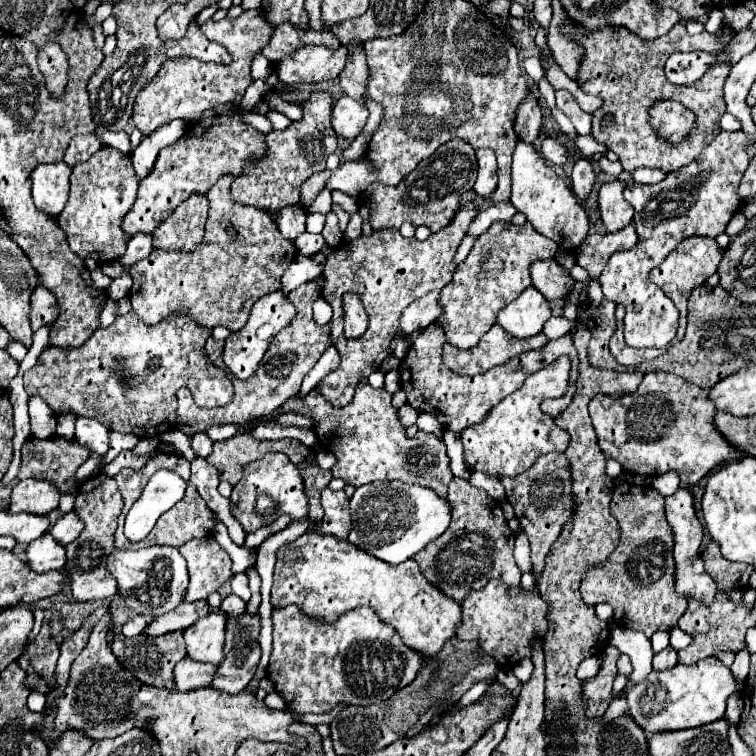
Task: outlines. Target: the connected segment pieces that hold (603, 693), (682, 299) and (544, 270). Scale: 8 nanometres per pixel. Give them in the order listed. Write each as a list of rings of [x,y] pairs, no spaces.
[[[607,646],[605,650],[605,658],[601,664],[601,670],[597,672],[597,676],[583,680],[581,688],[583,688],[583,702],[587,704],[585,714],[587,718],[597,718],[605,712],[605,708],[609,706],[609,702],[613,700],[613,680],[617,676],[617,668],[615,668],[615,660],[619,656],[619,650],[613,646]]]
[[[693,236],[693,238],[685,238],[685,242],[681,242],[681,246],[677,246],[677,250],[673,250],[665,262],[657,268],[651,270],[649,274],[649,280],[653,284],[657,284],[671,300],[673,304],[677,306],[681,318],[679,318],[679,330],[677,330],[677,336],[672,344],[677,344],[683,336],[685,336],[685,326],[687,326],[687,298],[691,294],[691,290],[695,286],[701,286],[705,284],[705,280],[717,272],[717,266],[719,266],[719,260],[723,258],[723,250],[717,246],[717,242],[713,238],[699,238],[699,236]]]
[[[537,260],[531,264],[531,280],[533,286],[549,300],[565,300],[571,290],[575,280],[571,274],[555,260]]]

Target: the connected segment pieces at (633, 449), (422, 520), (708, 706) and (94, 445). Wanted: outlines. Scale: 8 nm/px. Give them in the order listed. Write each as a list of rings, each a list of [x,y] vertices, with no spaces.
[[[647,372],[639,388],[619,400],[597,394],[589,402],[589,414],[605,458],[617,460],[631,474],[653,478],[675,470],[681,484],[697,484],[715,466],[745,458],[713,426],[715,406],[707,390],[669,372]]]
[[[383,480],[365,484],[355,490],[351,500],[351,516],[351,544],[383,562],[401,564],[447,530],[451,522],[451,506],[447,498],[433,494],[433,490],[425,486],[405,484],[401,480]]]
[[[709,656],[691,666],[673,666],[665,672],[651,672],[629,694],[629,714],[649,734],[661,730],[683,730],[705,726],[725,718],[727,698],[741,690],[741,680],[719,658]]]
[[[77,418],[75,440],[81,442],[81,446],[89,446],[95,454],[105,454],[109,450],[109,430],[91,418]]]

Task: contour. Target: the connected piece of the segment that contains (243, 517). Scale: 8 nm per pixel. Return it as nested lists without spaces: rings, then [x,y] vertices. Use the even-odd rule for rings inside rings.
[[[281,452],[265,454],[265,458],[259,458],[257,462],[245,466],[243,478],[233,486],[231,496],[235,496],[235,502],[231,502],[231,514],[247,534],[269,526],[281,514],[289,514],[293,522],[307,516],[307,498],[303,492],[303,480],[299,476],[299,470]]]

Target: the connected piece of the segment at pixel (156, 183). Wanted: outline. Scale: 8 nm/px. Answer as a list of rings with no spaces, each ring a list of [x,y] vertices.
[[[239,116],[207,118],[205,122],[191,126],[187,130],[187,136],[189,138],[183,136],[177,144],[163,148],[151,174],[139,182],[137,200],[129,214],[123,218],[121,228],[125,234],[151,234],[161,224],[161,220],[165,220],[191,192],[207,192],[223,174],[239,176],[243,172],[243,162],[249,156],[261,156],[265,152],[261,134],[255,128],[243,124]]]

